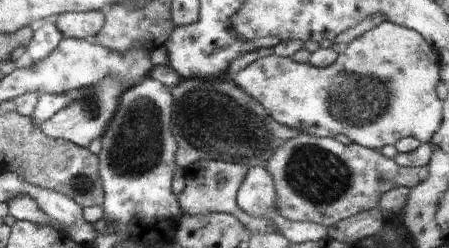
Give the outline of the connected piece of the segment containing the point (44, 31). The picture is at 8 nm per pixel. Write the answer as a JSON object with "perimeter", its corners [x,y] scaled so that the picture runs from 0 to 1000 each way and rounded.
{"perimeter":[[[107,85],[78,121],[78,149],[58,202],[56,250],[73,254],[98,242],[116,206],[134,185],[149,149],[125,85]]]}

